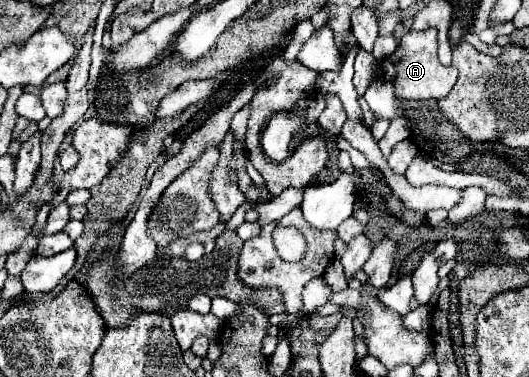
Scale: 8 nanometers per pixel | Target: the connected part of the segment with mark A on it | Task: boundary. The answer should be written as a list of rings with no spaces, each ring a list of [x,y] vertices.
[[[425,29],[425,31],[409,31],[403,35],[397,51],[385,59],[381,59],[381,73],[383,79],[393,83],[395,97],[399,99],[441,99],[445,97],[455,81],[457,81],[457,69],[455,67],[443,67],[437,59],[437,29]]]

